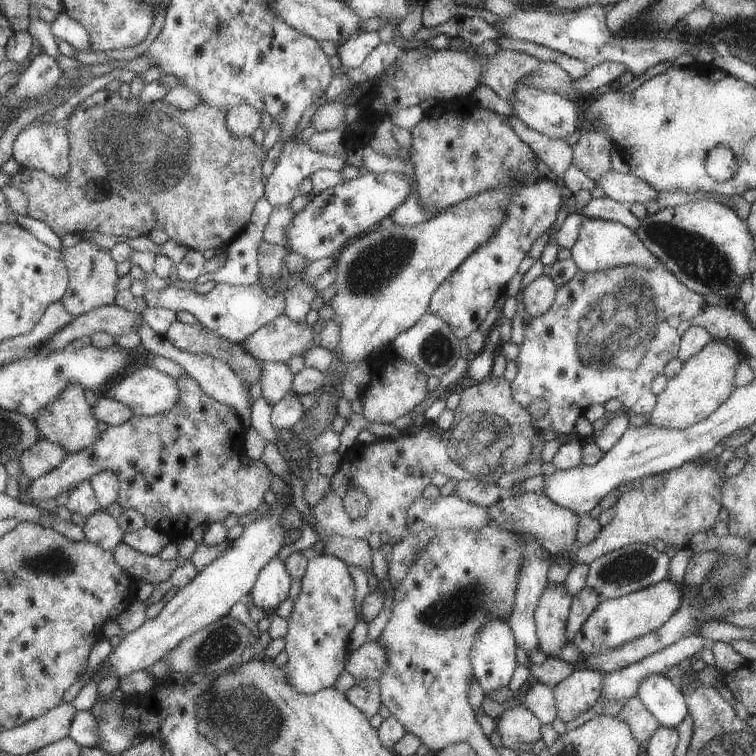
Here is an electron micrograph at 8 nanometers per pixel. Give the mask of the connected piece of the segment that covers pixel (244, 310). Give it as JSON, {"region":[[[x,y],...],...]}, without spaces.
{"region":[[[173,283],[161,290],[146,290],[144,296],[148,307],[186,310],[208,330],[222,338],[235,343],[242,343],[252,333],[272,322],[285,307],[285,292],[281,290],[277,295],[272,290],[265,289],[260,284],[250,286],[216,283],[214,288],[206,294],[193,290],[177,288]]]}

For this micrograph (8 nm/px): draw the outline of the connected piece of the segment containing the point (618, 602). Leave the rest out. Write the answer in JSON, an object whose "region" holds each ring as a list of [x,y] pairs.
{"region":[[[668,577],[663,578],[656,584],[621,597],[601,600],[572,642],[584,655],[603,653],[605,650],[621,647],[624,643],[659,629],[678,612],[681,604],[682,590],[672,580],[668,580]]]}

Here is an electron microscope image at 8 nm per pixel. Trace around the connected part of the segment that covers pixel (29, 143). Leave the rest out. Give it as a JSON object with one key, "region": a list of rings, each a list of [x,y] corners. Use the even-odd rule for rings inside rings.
{"region":[[[39,116],[23,129],[13,144],[13,157],[26,169],[46,171],[66,179],[71,170],[70,138],[59,123],[46,123]]]}

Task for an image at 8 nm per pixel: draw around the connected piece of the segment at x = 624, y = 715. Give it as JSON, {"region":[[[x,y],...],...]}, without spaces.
{"region":[[[636,696],[630,697],[618,715],[630,726],[635,739],[640,742],[648,740],[661,726],[646,705]]]}

